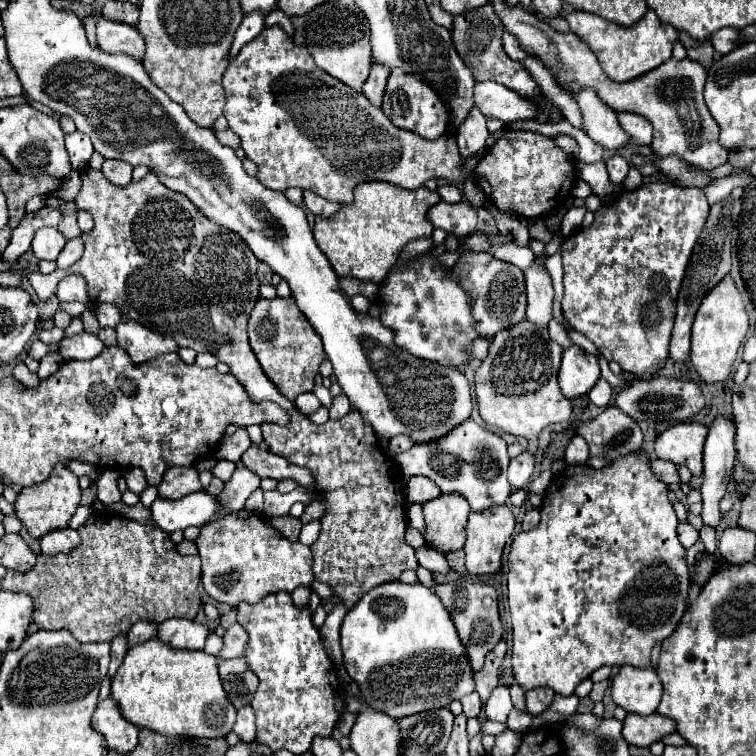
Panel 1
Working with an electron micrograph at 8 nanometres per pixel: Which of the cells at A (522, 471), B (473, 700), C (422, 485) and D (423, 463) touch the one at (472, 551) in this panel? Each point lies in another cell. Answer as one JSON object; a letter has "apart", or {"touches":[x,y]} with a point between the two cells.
{"A":"apart","B":"apart","C":"apart","D":{"touches":[488,507]}}

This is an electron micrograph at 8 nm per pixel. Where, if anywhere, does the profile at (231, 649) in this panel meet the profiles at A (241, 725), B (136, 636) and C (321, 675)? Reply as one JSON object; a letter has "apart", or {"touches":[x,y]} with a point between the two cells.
{"A":"apart","B":"apart","C":{"touches":[247,636]}}

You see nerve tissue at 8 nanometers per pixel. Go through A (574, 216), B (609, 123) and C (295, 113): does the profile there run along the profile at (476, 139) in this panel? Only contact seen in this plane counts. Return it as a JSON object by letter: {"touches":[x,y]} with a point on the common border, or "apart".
{"A":"apart","B":"apart","C":{"touches":[457,146]}}

